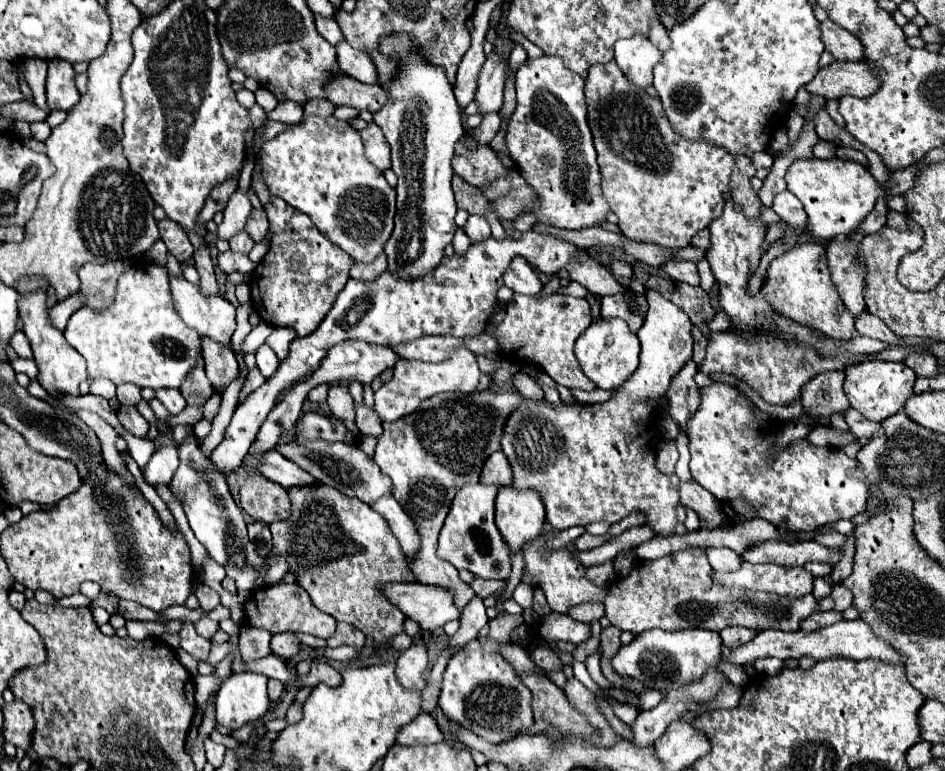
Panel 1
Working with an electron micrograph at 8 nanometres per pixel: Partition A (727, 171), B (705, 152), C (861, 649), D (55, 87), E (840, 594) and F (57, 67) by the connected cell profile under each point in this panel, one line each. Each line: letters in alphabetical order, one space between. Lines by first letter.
A B
C
D F
E

